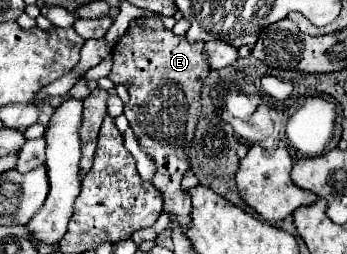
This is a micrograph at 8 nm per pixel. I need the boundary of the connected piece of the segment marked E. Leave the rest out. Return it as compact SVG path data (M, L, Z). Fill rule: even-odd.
M138 17L130 21L126 33L112 49L114 67L110 79L124 83L130 101L124 105L124 115L138 139L138 145L156 163L152 185L162 193L164 213L182 227L182 235L190 229L190 197L182 191L180 181L188 171L188 151L194 137L196 121L200 115L200 87L208 75L210 65L204 57L204 45L190 43L186 37L178 37L168 31L160 17Z

